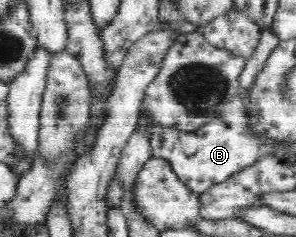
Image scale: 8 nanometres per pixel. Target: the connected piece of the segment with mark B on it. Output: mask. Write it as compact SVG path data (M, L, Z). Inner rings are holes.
M270 29L261 31L261 40L254 58L246 61L246 66L240 76L240 90L234 98L219 107L220 116L204 124L194 132L178 132L164 130L156 124L152 130L152 157L160 157L169 162L178 181L194 195L202 195L210 186L222 182L243 166L255 161L262 153L272 151L267 142L261 142L253 137L245 128L245 88L252 84L254 75L264 66L271 52L280 44L280 37Z

